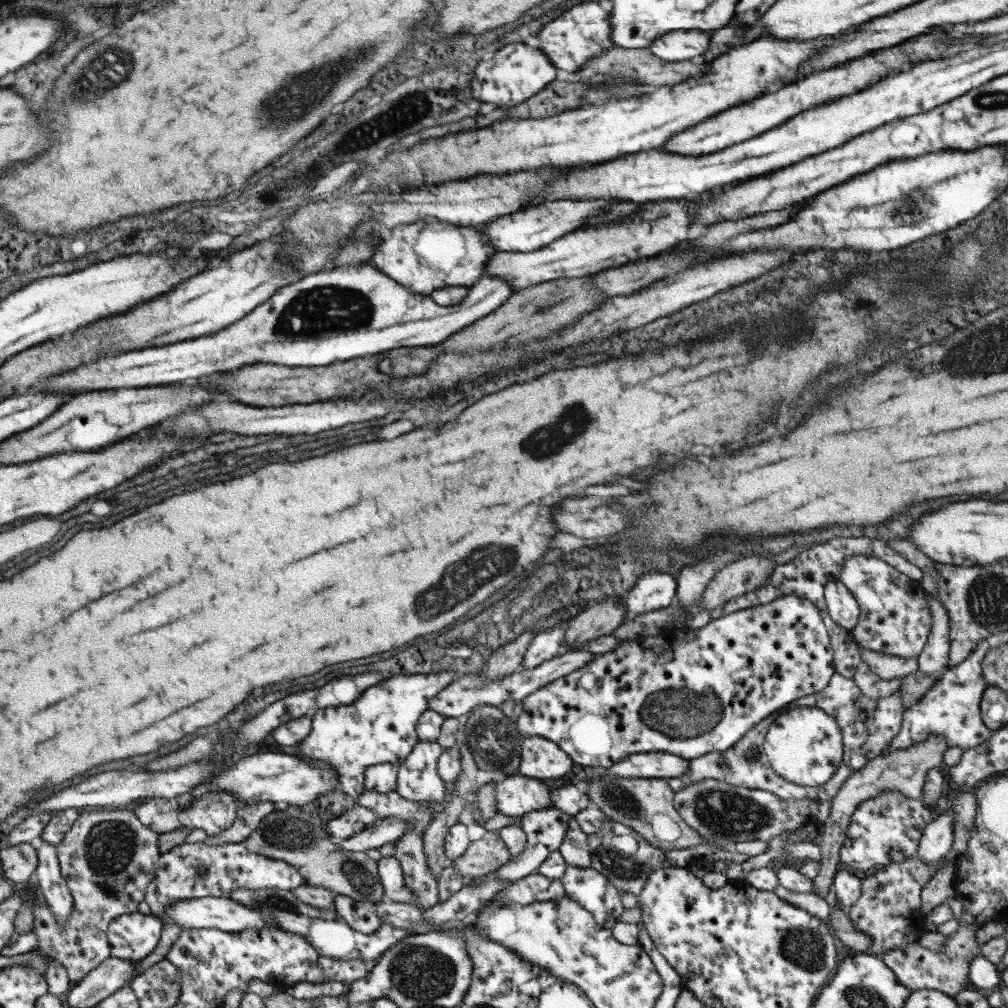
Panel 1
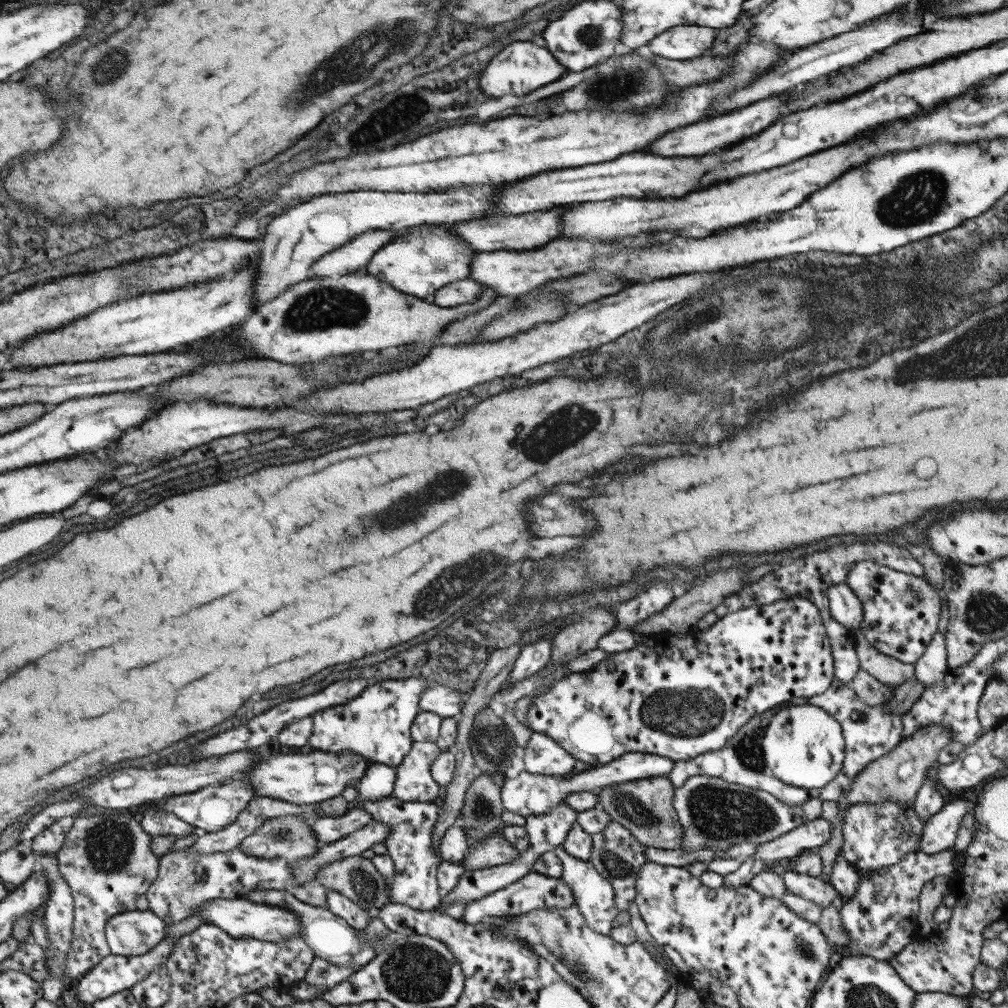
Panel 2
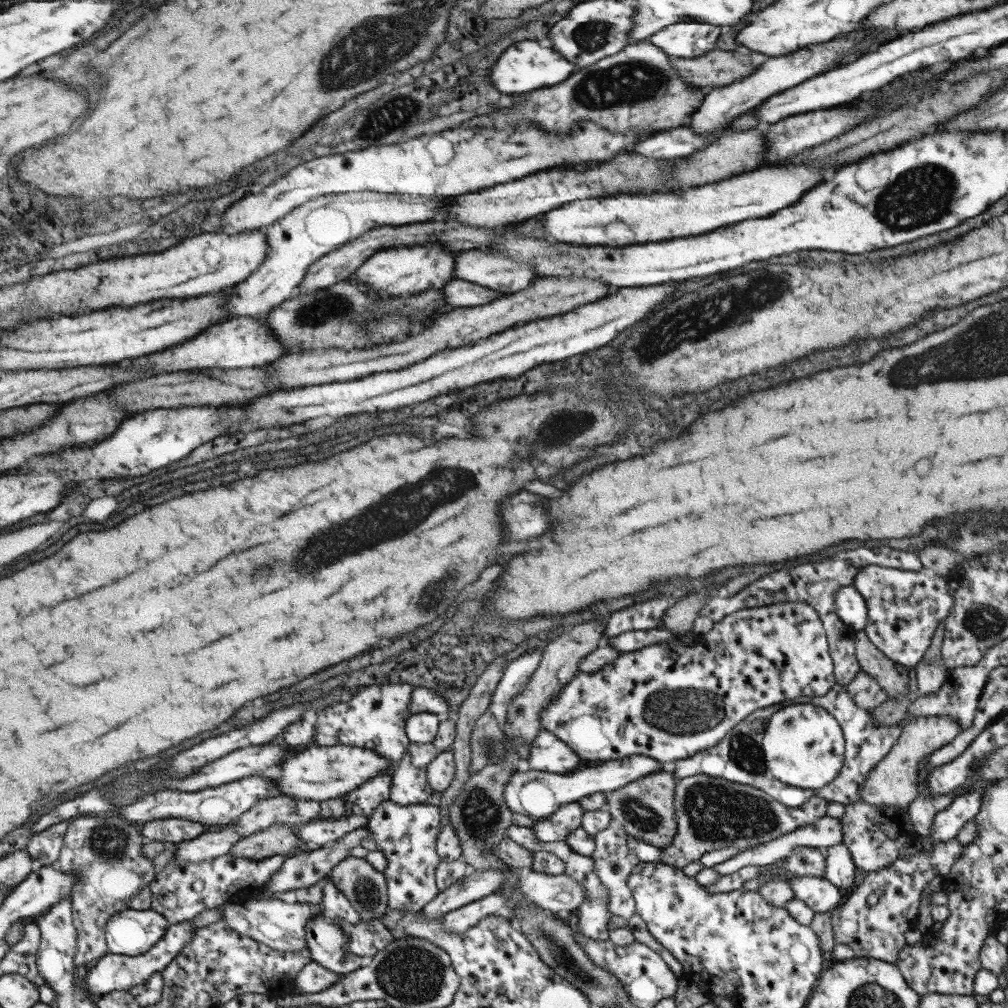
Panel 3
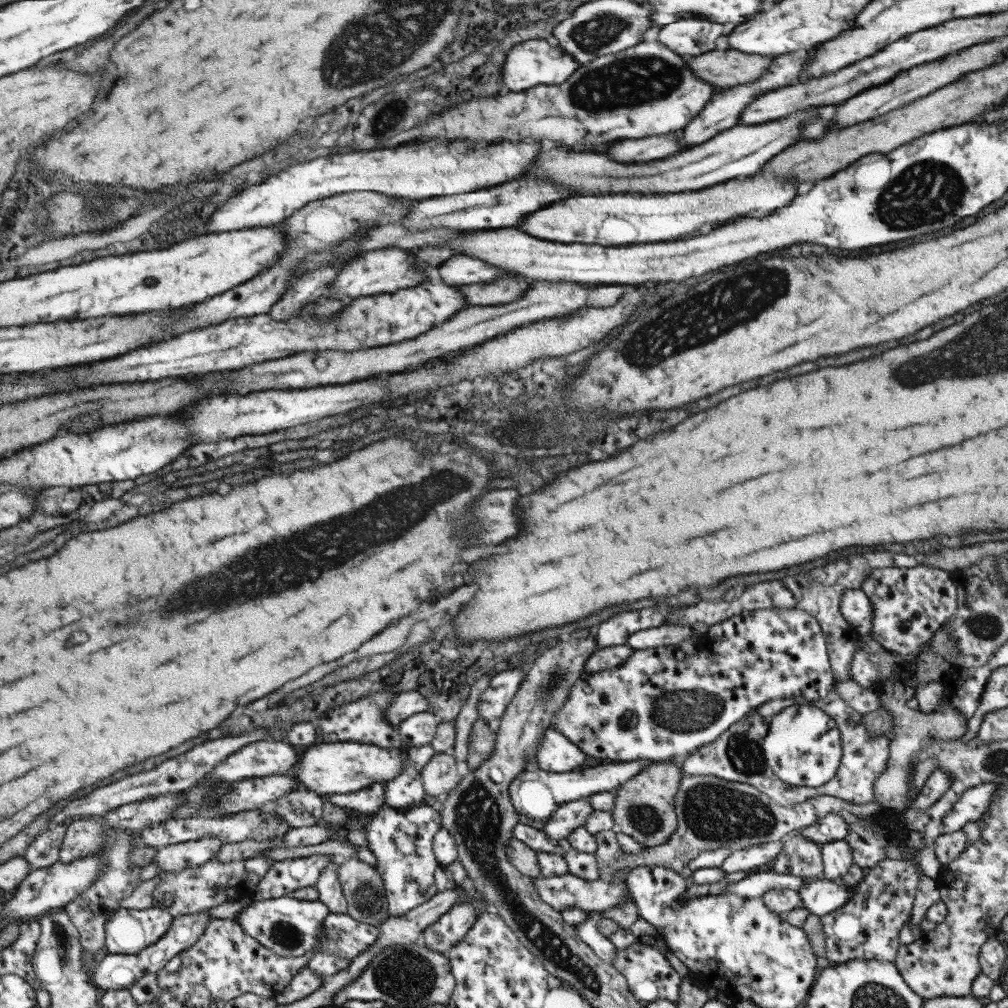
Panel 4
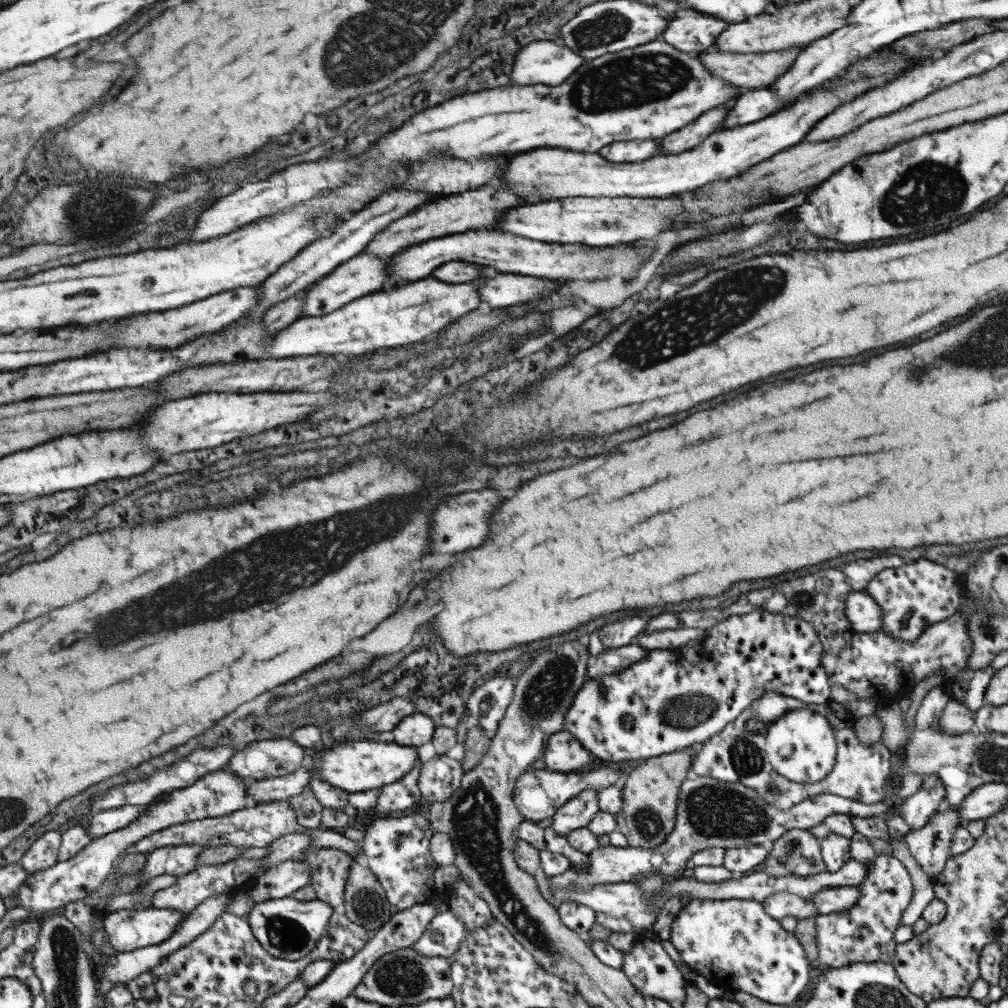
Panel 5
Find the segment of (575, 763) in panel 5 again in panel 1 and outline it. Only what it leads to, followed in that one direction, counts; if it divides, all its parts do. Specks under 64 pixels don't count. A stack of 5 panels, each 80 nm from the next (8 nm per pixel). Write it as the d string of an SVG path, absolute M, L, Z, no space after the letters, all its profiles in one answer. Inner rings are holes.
M542 736L522 737L518 775L534 778L559 778L570 772L572 760L555 743Z

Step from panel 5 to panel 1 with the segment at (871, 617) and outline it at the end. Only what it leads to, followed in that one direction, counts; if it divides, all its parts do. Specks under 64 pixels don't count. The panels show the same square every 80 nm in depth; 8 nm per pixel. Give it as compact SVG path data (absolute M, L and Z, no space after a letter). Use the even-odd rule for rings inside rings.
M837 580L826 582L823 594L830 620L840 628L853 629L857 625L860 610L844 584Z

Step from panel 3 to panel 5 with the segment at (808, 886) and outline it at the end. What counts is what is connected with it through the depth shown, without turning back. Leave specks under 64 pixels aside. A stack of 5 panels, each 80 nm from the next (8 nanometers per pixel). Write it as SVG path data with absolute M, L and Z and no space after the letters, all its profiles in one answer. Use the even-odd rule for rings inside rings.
M834 886L827 890L820 890L812 894L807 901L811 901L815 906L817 915L828 915L841 910L850 909L856 905L860 897L858 887Z

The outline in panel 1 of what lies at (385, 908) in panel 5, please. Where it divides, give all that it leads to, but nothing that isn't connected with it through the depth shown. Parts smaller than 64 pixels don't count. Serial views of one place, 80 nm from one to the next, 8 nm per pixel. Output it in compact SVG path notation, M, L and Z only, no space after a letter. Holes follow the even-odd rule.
M291 804L275 807L259 821L257 828L242 840L246 849L273 860L283 861L295 868L304 878L305 884L290 891L299 902L313 908L332 908L334 897L331 892L363 901L369 906L382 900L384 894L377 874L377 862L369 859L364 852L341 850L338 844L330 840L324 827L325 822L317 816L316 808L305 813L299 807Z

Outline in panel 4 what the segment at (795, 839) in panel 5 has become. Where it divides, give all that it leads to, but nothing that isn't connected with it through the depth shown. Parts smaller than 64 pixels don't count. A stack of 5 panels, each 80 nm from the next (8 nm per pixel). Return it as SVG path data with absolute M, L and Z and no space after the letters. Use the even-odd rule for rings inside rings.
M790 833L782 839L778 855L766 869L777 874L793 875L810 879L823 872L820 846L803 838L799 833Z

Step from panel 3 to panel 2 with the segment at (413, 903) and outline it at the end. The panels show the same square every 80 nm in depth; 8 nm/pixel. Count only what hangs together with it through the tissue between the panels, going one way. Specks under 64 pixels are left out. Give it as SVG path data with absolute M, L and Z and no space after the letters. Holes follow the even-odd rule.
M392 795L380 800L361 800L356 803L371 818L388 826L384 840L386 854L393 861L393 880L387 890L387 900L404 904L419 911L431 911L438 906L440 896L436 883L436 868L440 858L432 849L431 833L436 821L438 807L434 802L401 802Z

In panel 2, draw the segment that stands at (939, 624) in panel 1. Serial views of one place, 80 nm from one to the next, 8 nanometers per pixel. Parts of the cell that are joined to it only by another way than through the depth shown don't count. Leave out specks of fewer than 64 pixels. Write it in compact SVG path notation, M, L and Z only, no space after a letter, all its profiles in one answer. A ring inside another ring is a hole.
M935 632L923 654L912 664L914 666L913 677L925 688L940 682L949 669L946 663L944 640L945 634Z

